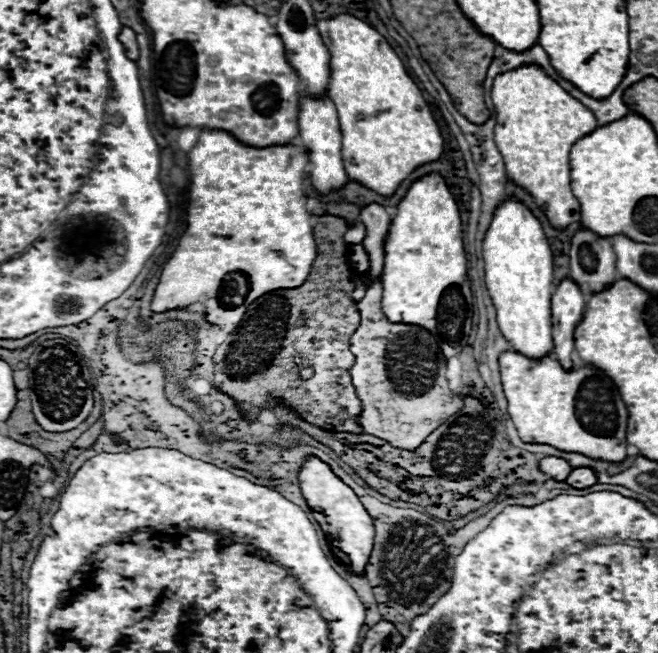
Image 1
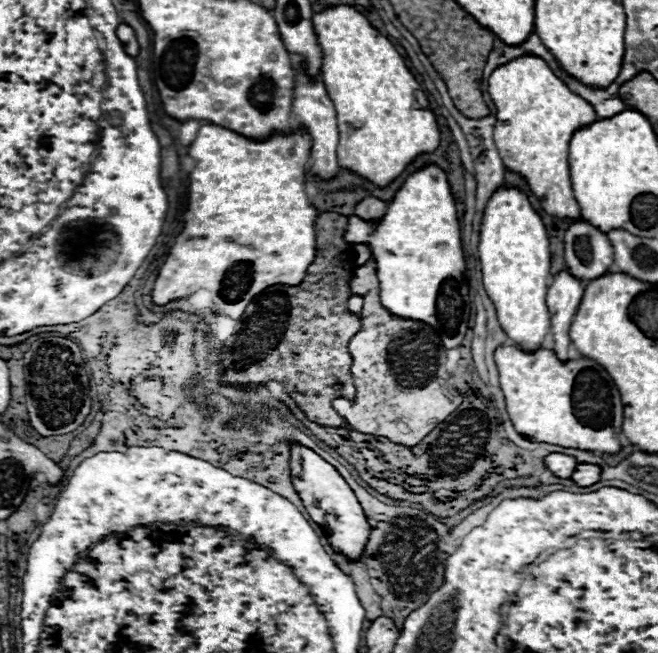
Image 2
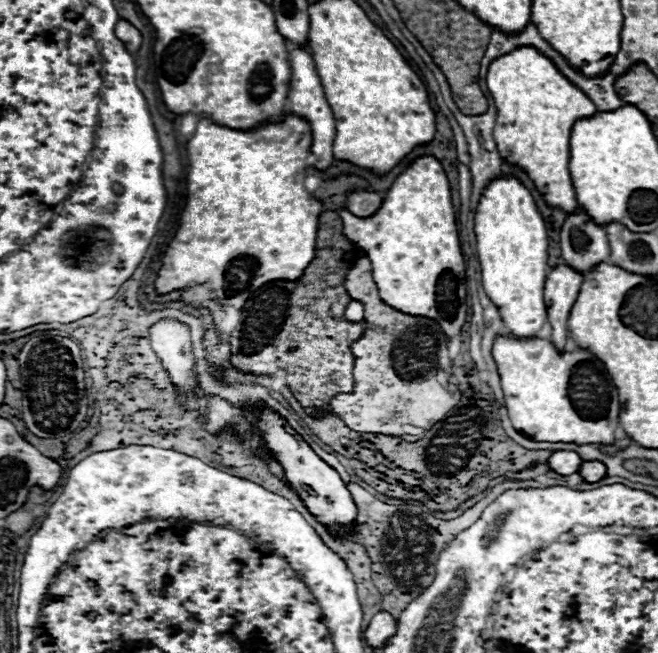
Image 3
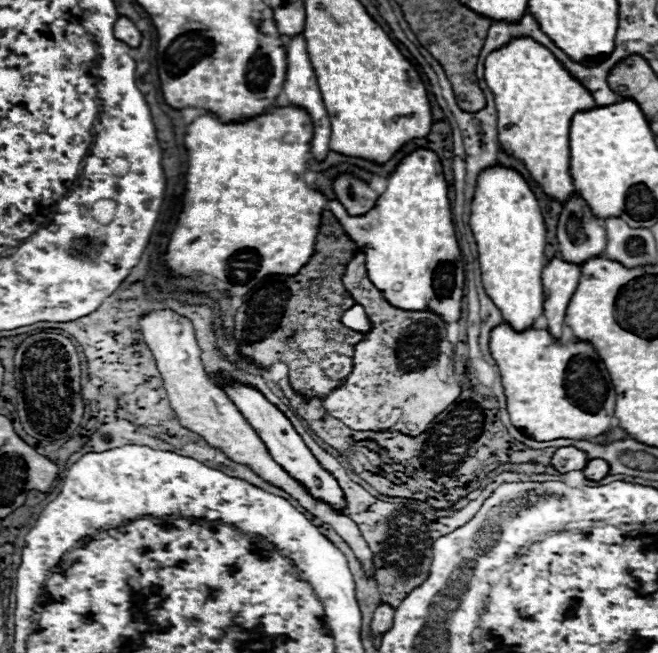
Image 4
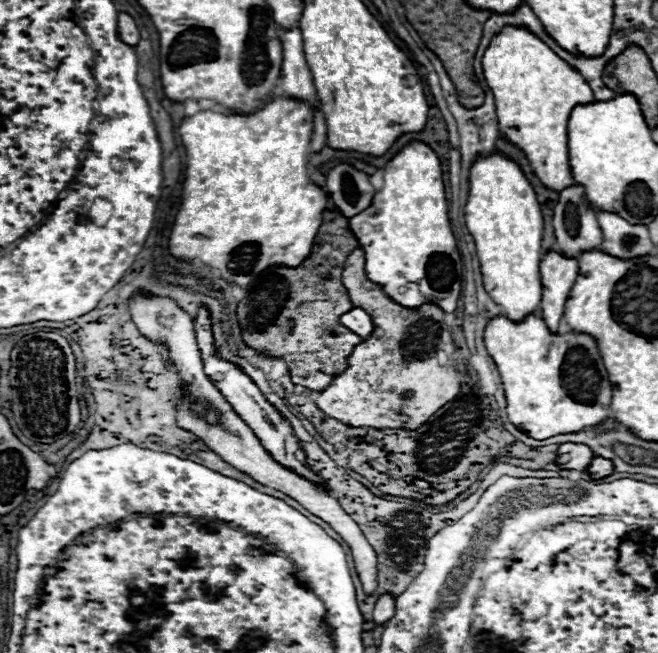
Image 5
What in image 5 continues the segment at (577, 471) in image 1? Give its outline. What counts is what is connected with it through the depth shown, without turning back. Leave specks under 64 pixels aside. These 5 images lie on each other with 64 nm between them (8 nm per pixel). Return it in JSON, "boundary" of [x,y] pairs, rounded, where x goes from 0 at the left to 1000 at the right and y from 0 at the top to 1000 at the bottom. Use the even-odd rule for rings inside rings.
{"boundary":[[[903,701],[900,711],[894,714],[894,726],[900,732],[918,732],[918,729],[927,729],[933,723],[933,711],[924,704],[924,701]]]}

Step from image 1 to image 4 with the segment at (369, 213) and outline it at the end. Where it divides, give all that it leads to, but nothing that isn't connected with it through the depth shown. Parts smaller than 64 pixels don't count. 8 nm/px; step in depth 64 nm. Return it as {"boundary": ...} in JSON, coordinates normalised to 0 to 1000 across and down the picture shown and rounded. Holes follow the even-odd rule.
{"boundary":[[[526,263],[508,273],[505,291],[511,297],[511,306],[526,319],[532,331],[556,328],[562,319],[568,319],[574,306],[574,297],[553,276]]]}

